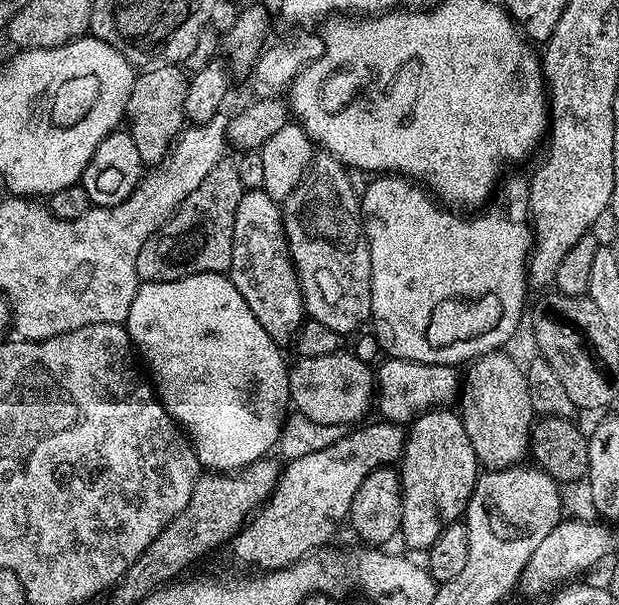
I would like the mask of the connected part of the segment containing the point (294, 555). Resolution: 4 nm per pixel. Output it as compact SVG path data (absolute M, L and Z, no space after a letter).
M375 421L369 426L349 429L334 444L318 452L291 459L288 466L281 469L280 478L267 503L232 539L230 549L233 556L248 566L256 566L252 568L257 571L267 572L292 566L307 559L311 550L326 545L335 536L336 529L347 523L358 484L362 484L362 480L366 480L366 476L379 466L392 466L401 461L405 427L395 422Z

